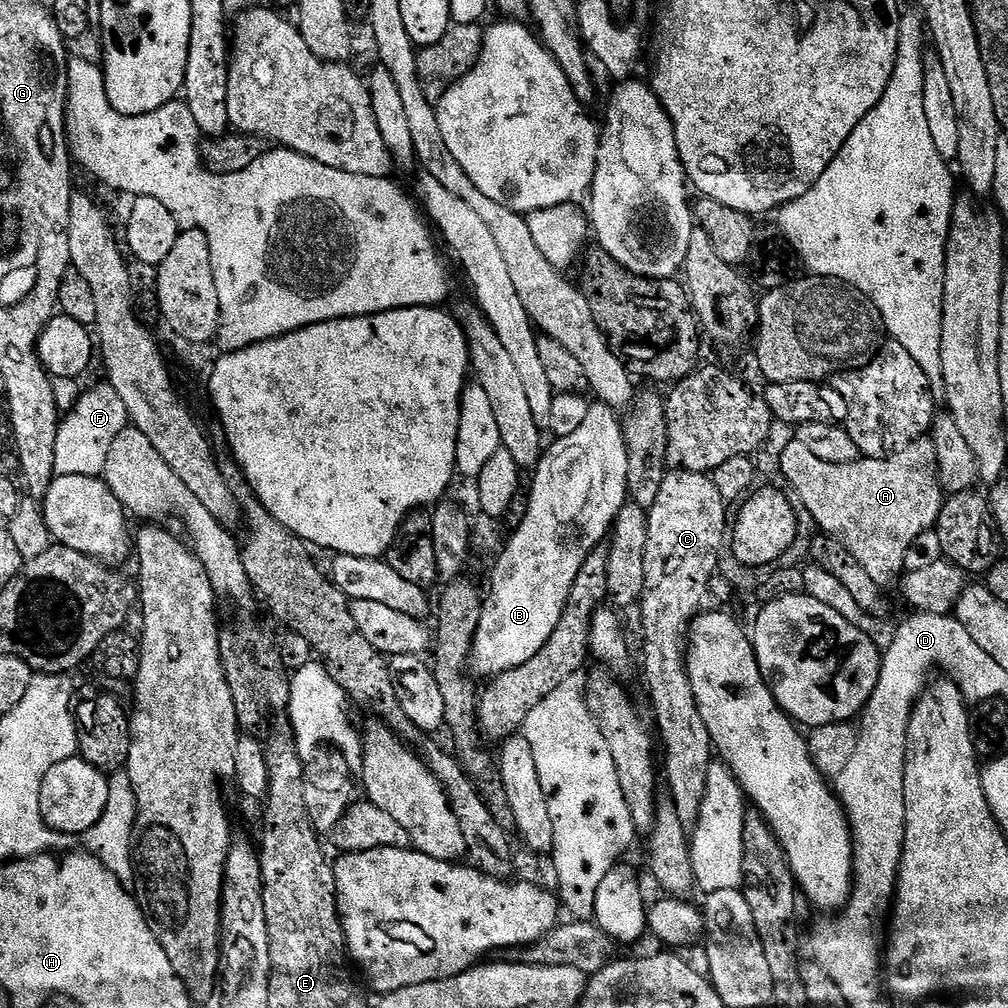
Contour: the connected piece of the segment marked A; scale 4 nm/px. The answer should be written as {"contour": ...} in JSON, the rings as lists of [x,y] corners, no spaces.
{"contour":[[[921,438],[887,460],[861,458],[852,464],[831,464],[822,462],[822,458],[814,458],[814,454],[810,454],[808,447],[802,446],[800,440],[789,440],[780,456],[780,472],[796,491],[795,499],[804,503],[805,510],[816,519],[821,533],[839,540],[846,550],[850,550],[850,554],[854,554],[854,558],[858,558],[862,570],[874,578],[877,586],[888,586],[892,579],[895,581],[905,571],[904,563],[908,560],[912,543],[923,532],[931,533],[935,529],[940,508],[946,499],[946,492],[940,483],[935,443],[931,438]]]}

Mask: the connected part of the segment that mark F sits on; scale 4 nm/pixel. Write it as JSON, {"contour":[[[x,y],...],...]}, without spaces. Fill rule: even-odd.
{"contour":[[[101,382],[97,388],[81,391],[72,411],[59,421],[54,442],[54,473],[56,476],[91,476],[103,473],[108,464],[108,452],[112,443],[125,435],[130,421],[118,390]],[[92,448],[92,452],[88,452]],[[93,468],[93,469],[92,469]]]}

